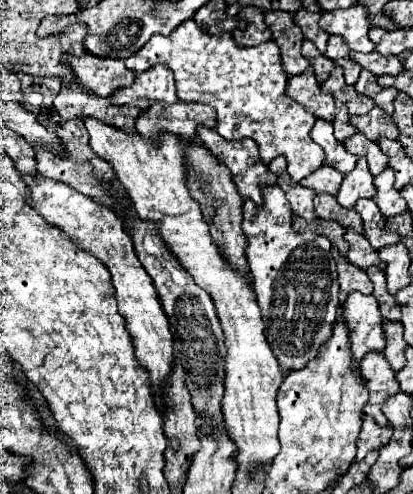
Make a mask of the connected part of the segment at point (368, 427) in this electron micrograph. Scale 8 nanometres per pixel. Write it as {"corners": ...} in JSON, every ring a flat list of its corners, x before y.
{"corners":[[371,417,363,419,363,427,357,439,357,457,355,461,361,461,369,451,381,449,393,435,391,427,379,427]]}

